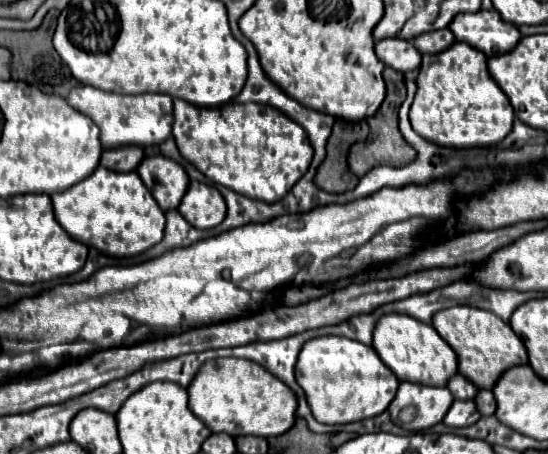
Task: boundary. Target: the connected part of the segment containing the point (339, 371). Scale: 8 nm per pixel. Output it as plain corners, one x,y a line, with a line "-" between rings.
334,335
318,337
302,347
296,363
296,379
306,393
314,419
326,425
354,423
384,413
400,387
400,381
372,347

